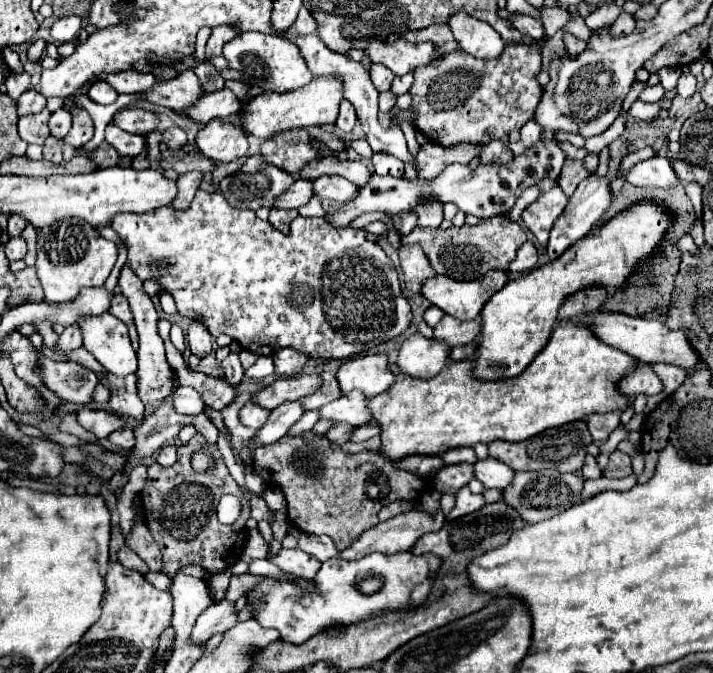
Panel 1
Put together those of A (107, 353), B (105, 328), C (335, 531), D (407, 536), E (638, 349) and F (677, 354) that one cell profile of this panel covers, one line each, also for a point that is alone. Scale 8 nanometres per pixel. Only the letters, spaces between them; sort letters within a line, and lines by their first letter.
A B
C
D
E F

